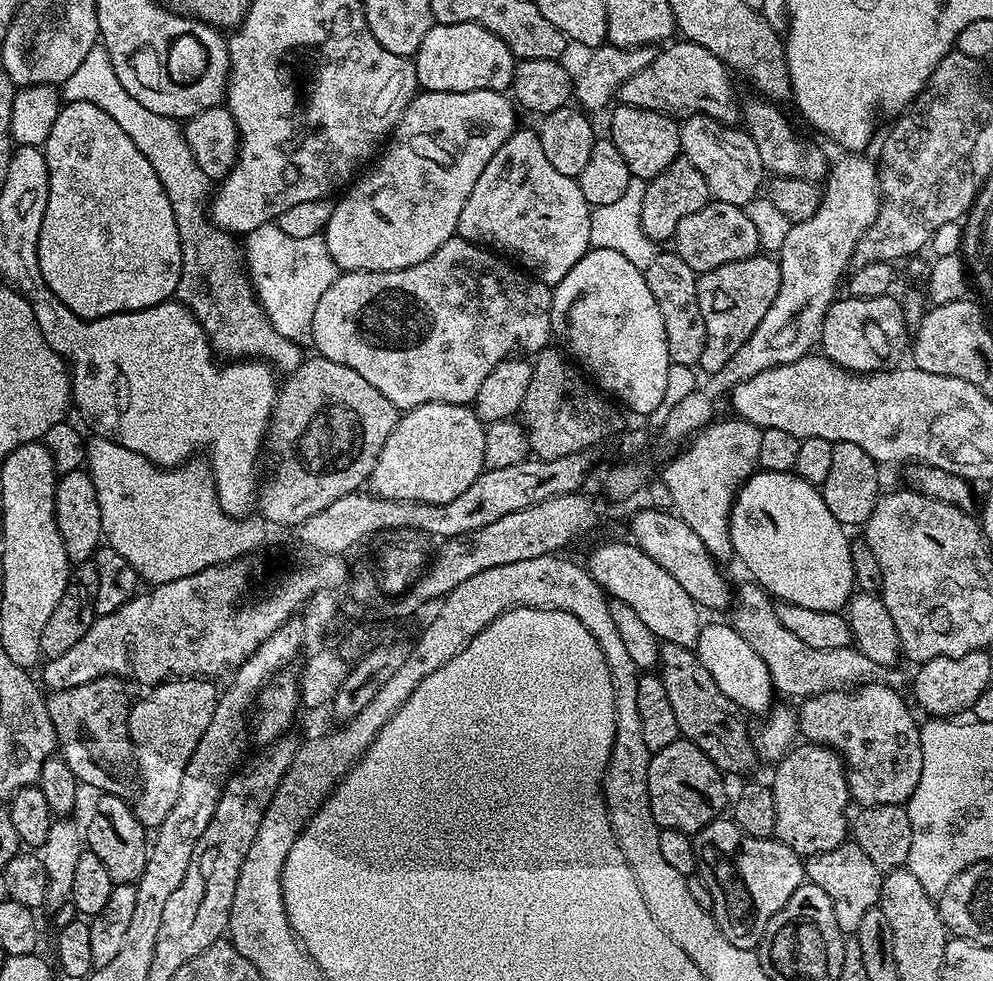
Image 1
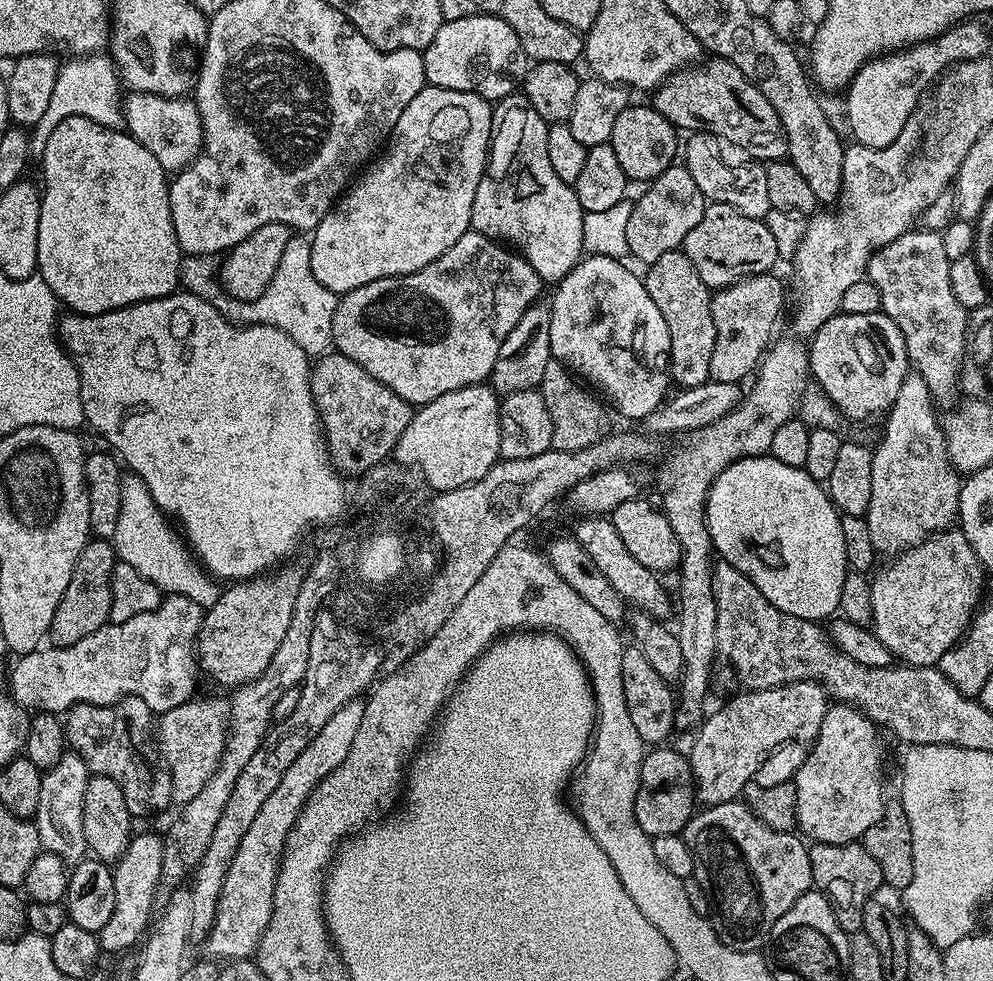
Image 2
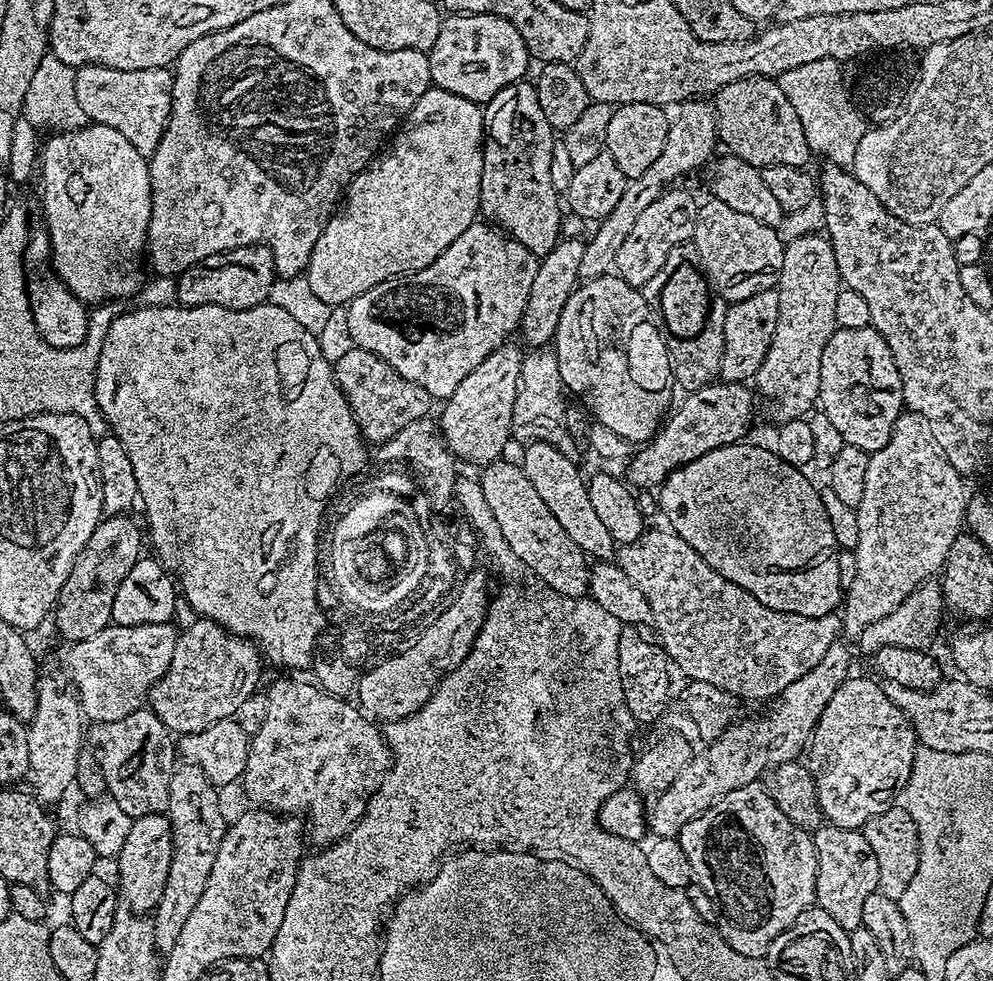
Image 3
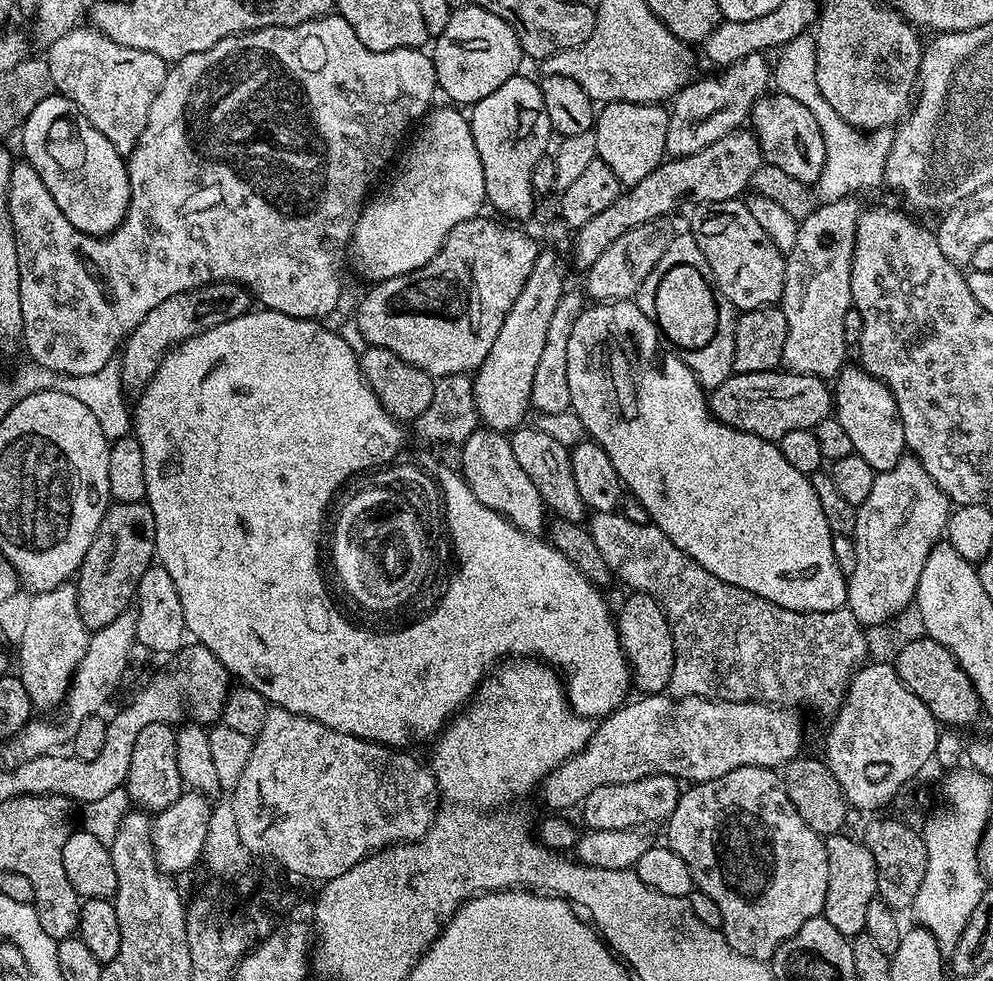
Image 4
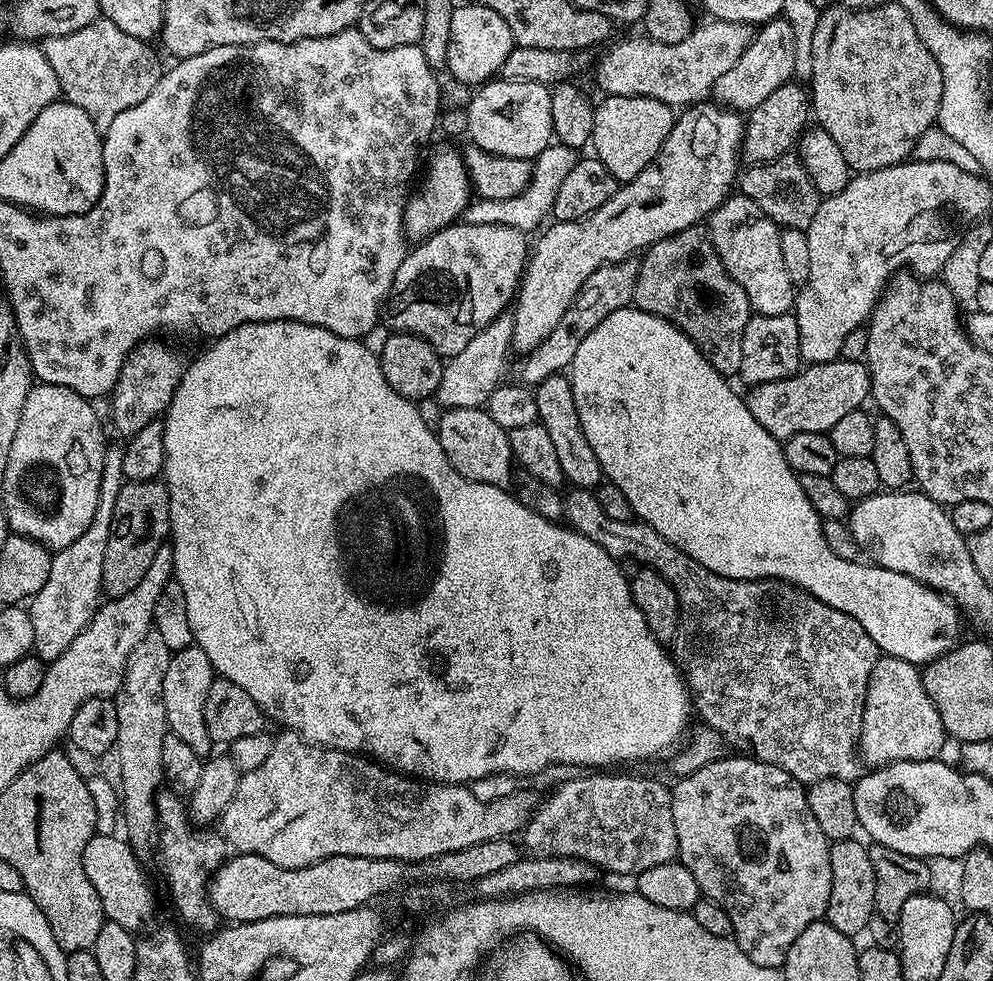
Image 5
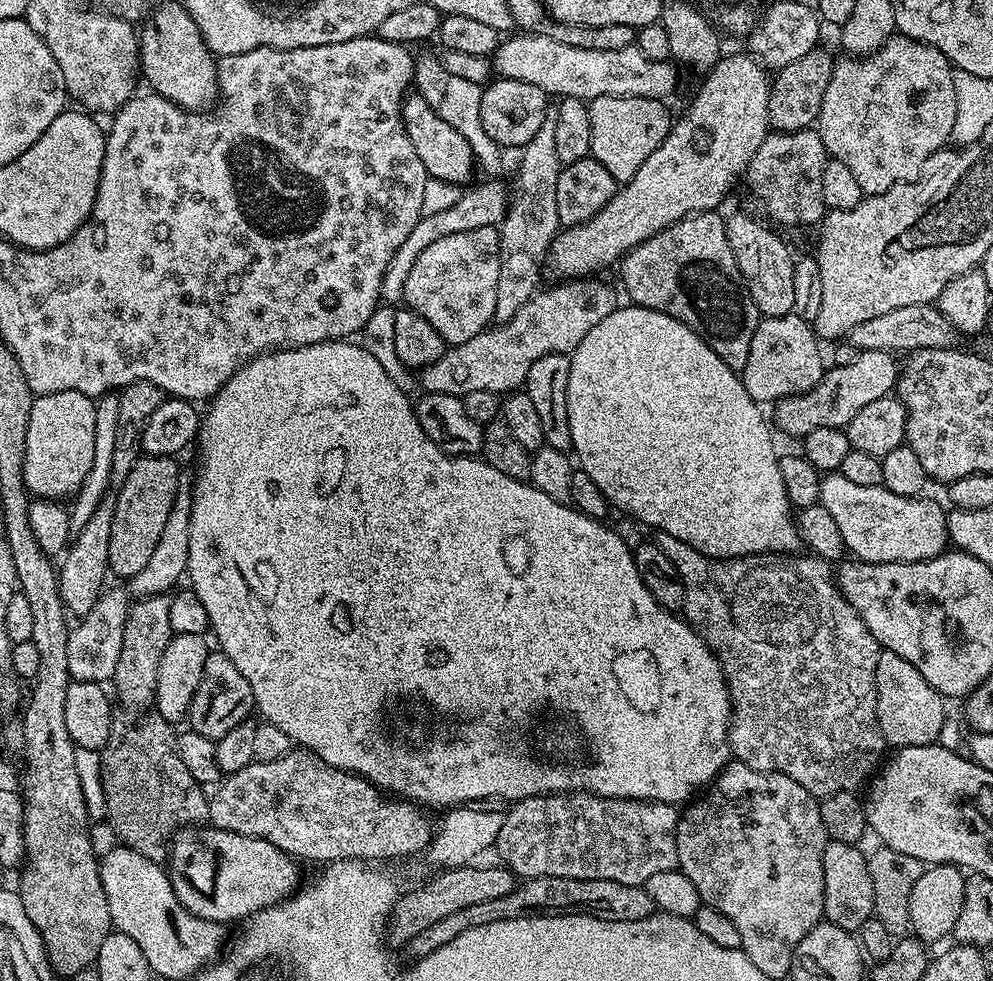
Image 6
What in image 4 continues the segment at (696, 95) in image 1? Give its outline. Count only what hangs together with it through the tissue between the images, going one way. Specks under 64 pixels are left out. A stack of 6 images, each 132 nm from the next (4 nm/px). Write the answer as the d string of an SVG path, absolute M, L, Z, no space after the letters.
M779 91L765 94L753 106L750 124L760 140L760 153L767 163L778 166L778 170L786 170L786 174L798 178L798 182L818 184L826 163L826 147L818 121L806 106Z

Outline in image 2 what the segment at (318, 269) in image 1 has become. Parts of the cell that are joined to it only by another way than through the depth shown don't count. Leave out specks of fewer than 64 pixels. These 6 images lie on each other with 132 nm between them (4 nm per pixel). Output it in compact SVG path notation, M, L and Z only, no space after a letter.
M293 235L286 242L286 250L276 264L276 273L270 286L266 286L262 298L257 300L235 300L220 287L218 273L221 261L216 256L184 256L180 261L179 287L213 304L233 324L274 326L290 334L290 338L294 338L294 342L298 342L298 346L302 346L310 358L319 358L333 347L332 323L338 296L335 292L327 292L314 278L310 270L311 249L311 243L303 235Z

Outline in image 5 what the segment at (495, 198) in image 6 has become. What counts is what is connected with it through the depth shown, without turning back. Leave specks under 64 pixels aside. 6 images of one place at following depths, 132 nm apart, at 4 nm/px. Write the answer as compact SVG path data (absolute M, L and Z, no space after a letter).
M559 142L548 144L546 150L542 150L542 154L536 156L532 166L532 177L522 194L509 200L506 198L498 198L497 200L473 199L464 210L463 223L510 226L525 234L535 233L549 219L554 206L554 198L558 195L558 190L562 186L562 182L565 181L566 174L570 174L570 170L574 170L577 159L577 149Z

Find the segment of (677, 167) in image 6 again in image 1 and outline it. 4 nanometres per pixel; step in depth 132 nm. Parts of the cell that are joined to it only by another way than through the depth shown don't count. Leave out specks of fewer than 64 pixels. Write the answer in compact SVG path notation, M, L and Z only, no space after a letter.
M423 404L409 408L397 419L372 471L370 488L383 500L419 500L445 504L485 471L485 423L466 404Z

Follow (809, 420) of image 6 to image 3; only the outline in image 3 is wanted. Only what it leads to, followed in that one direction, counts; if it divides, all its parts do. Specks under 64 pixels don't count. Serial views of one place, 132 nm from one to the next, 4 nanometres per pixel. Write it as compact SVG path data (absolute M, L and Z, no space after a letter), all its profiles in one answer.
M713 382L697 392L687 393L683 398L685 400L680 405L675 405L676 413L673 416L671 413L661 423L656 435L641 447L644 449L633 451L627 461L627 479L633 489L659 489L674 470L702 458L710 450L741 443L752 424L752 411L758 408L753 389L744 384Z

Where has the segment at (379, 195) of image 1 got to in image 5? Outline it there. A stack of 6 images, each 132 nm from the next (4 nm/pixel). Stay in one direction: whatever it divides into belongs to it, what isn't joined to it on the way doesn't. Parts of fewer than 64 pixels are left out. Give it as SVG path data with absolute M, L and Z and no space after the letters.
M440 152L428 164L428 173L419 181L420 193L409 195L408 204L404 207L404 230L407 239L412 242L426 240L433 236L438 230L448 227L450 224L455 224L463 217L465 208L468 207L473 199L472 184L468 181L468 171L464 165L463 157L454 152Z

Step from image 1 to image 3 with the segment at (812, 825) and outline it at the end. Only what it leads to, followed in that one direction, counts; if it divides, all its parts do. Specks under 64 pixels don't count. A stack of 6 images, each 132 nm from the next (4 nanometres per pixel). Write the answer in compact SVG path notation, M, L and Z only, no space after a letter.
M852 674L842 682L834 698L823 710L806 752L806 763L816 780L818 802L824 820L834 826L857 830L863 829L864 823L874 818L874 814L882 814L882 810L897 803L910 778L918 747L918 737L914 726L908 721L908 715L898 707L889 693L888 696L884 693L885 685L879 679L869 676Z

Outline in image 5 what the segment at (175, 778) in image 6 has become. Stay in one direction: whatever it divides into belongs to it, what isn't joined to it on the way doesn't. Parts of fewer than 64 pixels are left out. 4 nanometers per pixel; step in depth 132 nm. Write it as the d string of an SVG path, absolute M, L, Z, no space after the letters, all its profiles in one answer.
M164 790L159 793L156 797L156 823L158 825L158 841L160 840L160 856L164 859L164 874L168 878L168 892L172 895L172 904L174 907L180 911L181 916L190 924L193 924L196 928L201 928L204 931L204 934L212 934L217 931L218 928L218 915L216 909L212 907L212 899L208 897L208 881L210 877L215 873L216 869L224 863L225 860L229 859L230 856L230 845L227 840L224 839L223 835L219 831L208 832L212 830L205 830L203 827L197 826L190 819L189 809L186 807L185 801L184 804L179 795L171 790Z

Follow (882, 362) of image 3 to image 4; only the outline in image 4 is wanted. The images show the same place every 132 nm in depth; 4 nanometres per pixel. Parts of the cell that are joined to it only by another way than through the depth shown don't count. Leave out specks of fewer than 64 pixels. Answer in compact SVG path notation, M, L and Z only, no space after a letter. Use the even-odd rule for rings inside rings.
M845 366L834 380L834 419L842 422L853 451L870 462L876 473L894 468L905 457L907 444L894 394L863 367ZM836 383L836 384L835 384Z

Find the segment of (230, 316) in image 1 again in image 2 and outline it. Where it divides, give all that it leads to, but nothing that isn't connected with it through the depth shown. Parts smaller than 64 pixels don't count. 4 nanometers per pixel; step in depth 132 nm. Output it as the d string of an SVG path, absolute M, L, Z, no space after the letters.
M93 54L69 59L61 63L58 78L54 82L54 90L50 93L50 102L46 105L46 114L42 114L35 128L30 132L30 152L33 157L43 157L46 142L50 134L54 134L54 126L58 122L66 122L66 118L77 116L92 120L107 128L124 128L122 111L122 84L118 73L108 54Z

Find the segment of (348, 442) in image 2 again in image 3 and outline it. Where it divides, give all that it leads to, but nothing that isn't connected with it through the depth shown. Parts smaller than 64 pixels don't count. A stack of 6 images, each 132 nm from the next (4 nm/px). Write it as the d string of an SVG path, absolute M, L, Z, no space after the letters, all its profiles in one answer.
M348 346L340 353L334 363L336 384L342 394L352 406L352 413L361 436L369 445L386 443L394 438L400 430L410 426L410 422L418 422L429 415L434 407L434 401L418 382L410 382L402 378L394 366L382 362L370 350L362 350L355 346Z

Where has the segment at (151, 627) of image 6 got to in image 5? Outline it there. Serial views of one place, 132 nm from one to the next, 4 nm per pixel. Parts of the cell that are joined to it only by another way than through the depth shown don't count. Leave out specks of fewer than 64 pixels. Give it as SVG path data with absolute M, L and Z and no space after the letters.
M151 631L134 646L130 658L126 662L124 681L120 684L120 690L114 697L114 703L118 710L118 738L114 749L115 755L120 755L120 782L118 788L122 793L122 824L128 827L126 833L133 849L141 850L148 844L148 839L155 837L158 832L156 823L156 797L162 788L164 770L160 767L162 762L162 742L169 735L170 729L166 722L166 706L162 702L162 678L166 678L166 666L172 661L171 650L162 642L162 634Z

